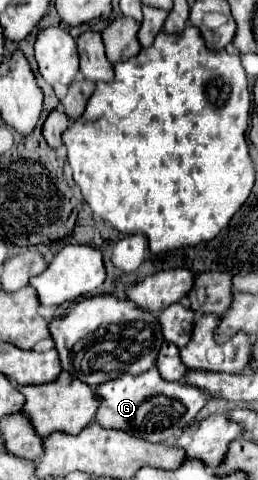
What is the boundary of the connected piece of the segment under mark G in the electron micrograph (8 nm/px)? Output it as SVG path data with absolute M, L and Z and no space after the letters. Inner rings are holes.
M157 368L137 376L125 374L117 380L103 382L95 394L99 398L99 410L95 412L95 422L99 426L109 430L123 430L147 442L173 442L207 402L203 390L183 382L165 382Z

